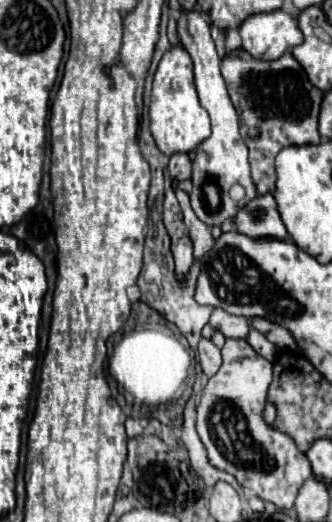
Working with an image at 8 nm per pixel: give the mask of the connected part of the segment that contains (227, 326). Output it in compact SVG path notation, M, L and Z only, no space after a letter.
M216 308L210 316L210 322L208 322L214 330L222 332L226 338L246 338L248 336L248 330L250 330L250 324L246 318L242 316L234 316L234 314L228 314L220 308Z

